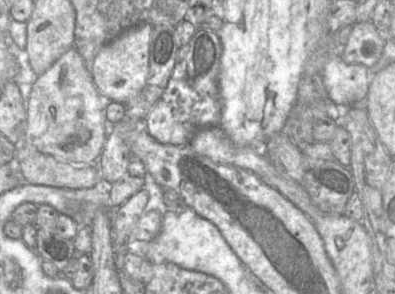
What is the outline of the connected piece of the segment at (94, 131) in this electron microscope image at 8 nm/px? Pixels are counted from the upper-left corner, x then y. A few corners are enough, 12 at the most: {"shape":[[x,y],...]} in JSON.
{"shape":[[75,47],[26,88],[24,143],[95,164],[111,124]]}

